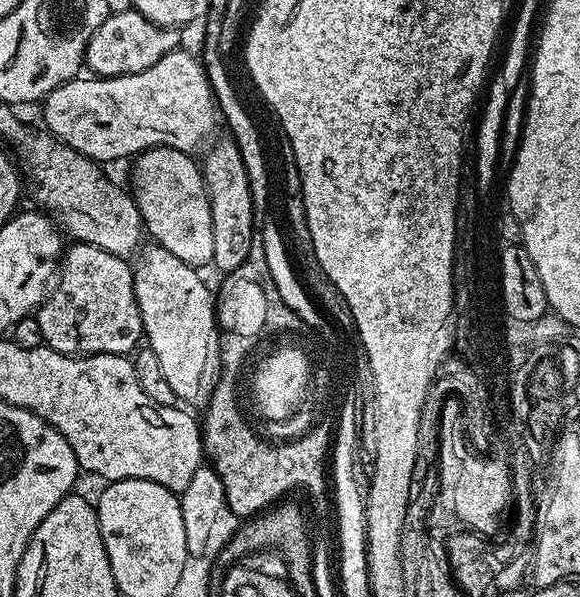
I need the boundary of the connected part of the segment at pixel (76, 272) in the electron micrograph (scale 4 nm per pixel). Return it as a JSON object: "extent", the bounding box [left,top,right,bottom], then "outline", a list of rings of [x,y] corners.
{"extent":[39,241,143,356],"outline":[[[74,241],[70,246],[70,250],[68,247],[64,251],[55,289],[39,307],[44,345],[74,356],[132,355],[143,342],[143,320],[135,300],[133,266],[126,259],[89,243]]]}

